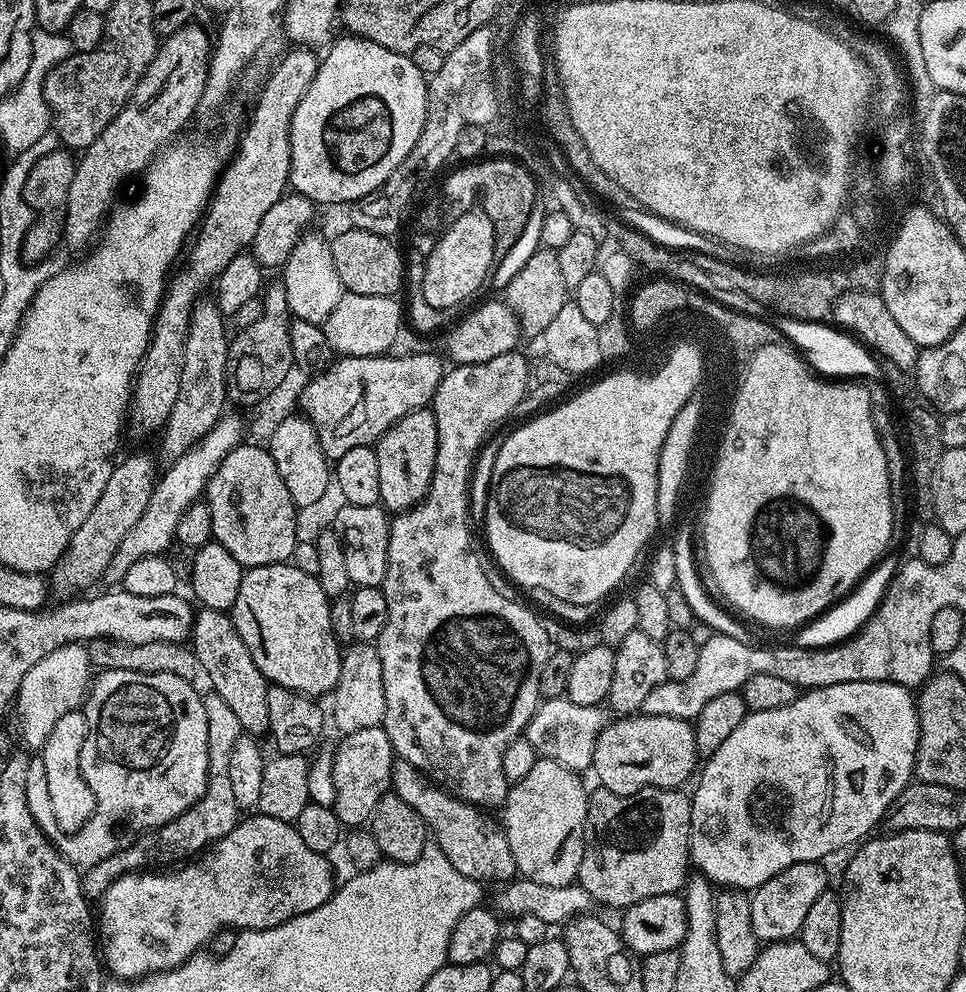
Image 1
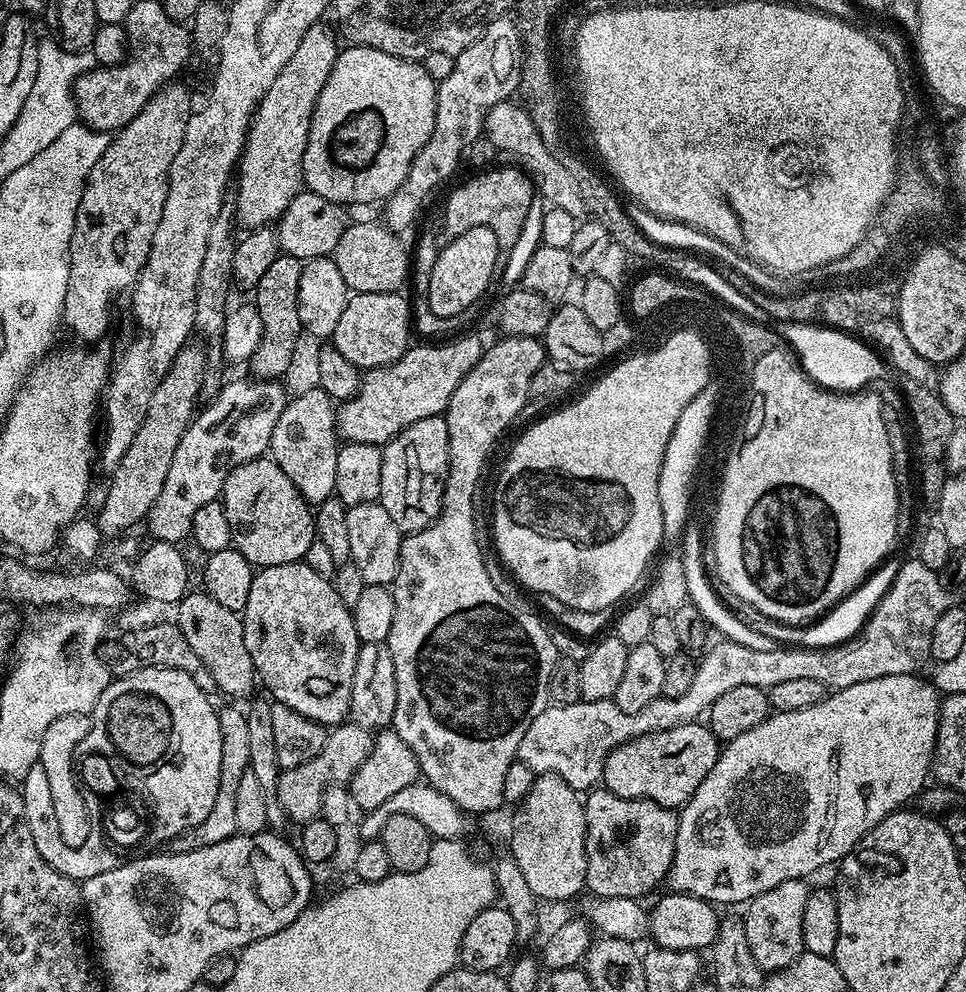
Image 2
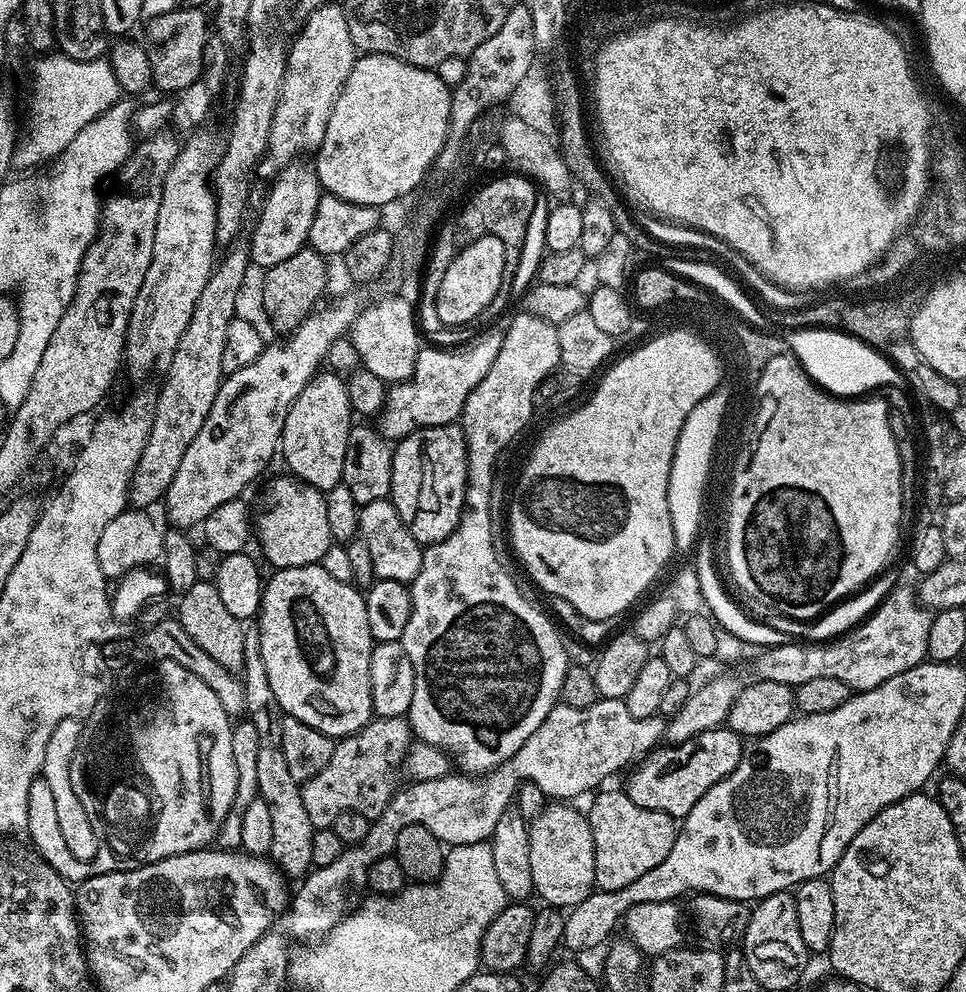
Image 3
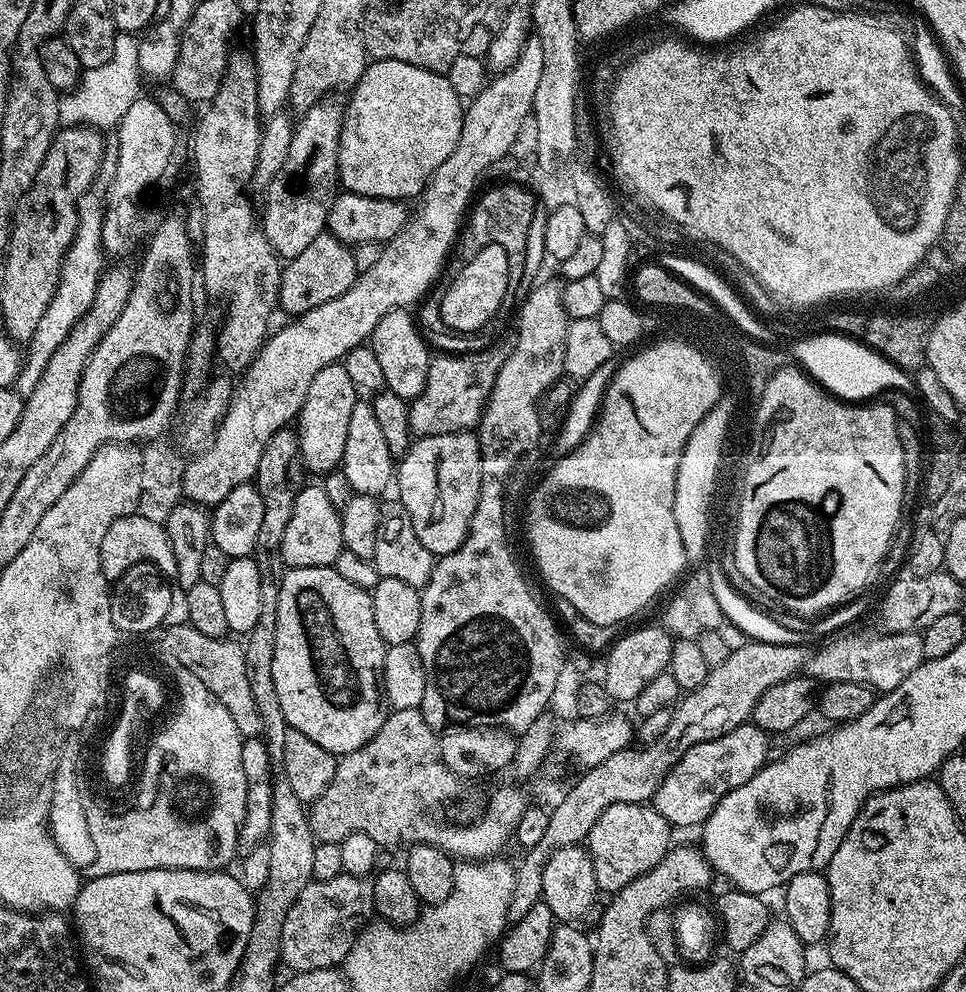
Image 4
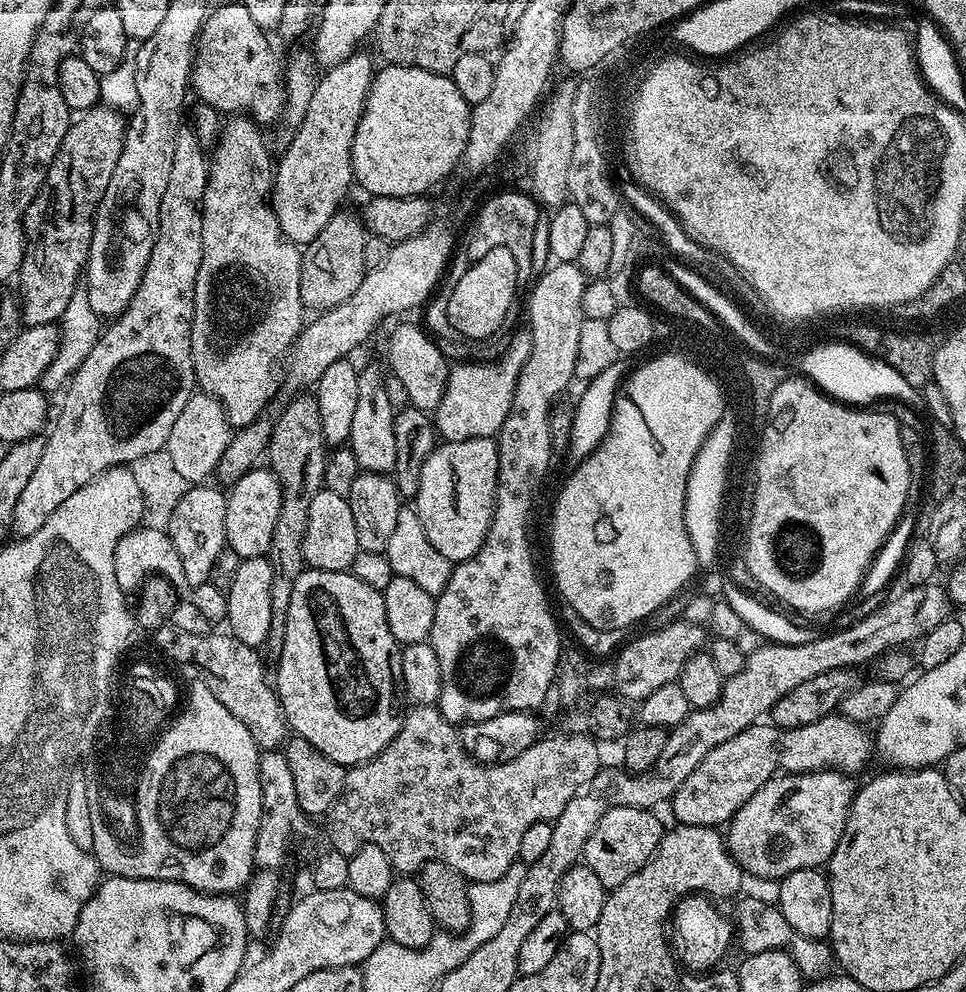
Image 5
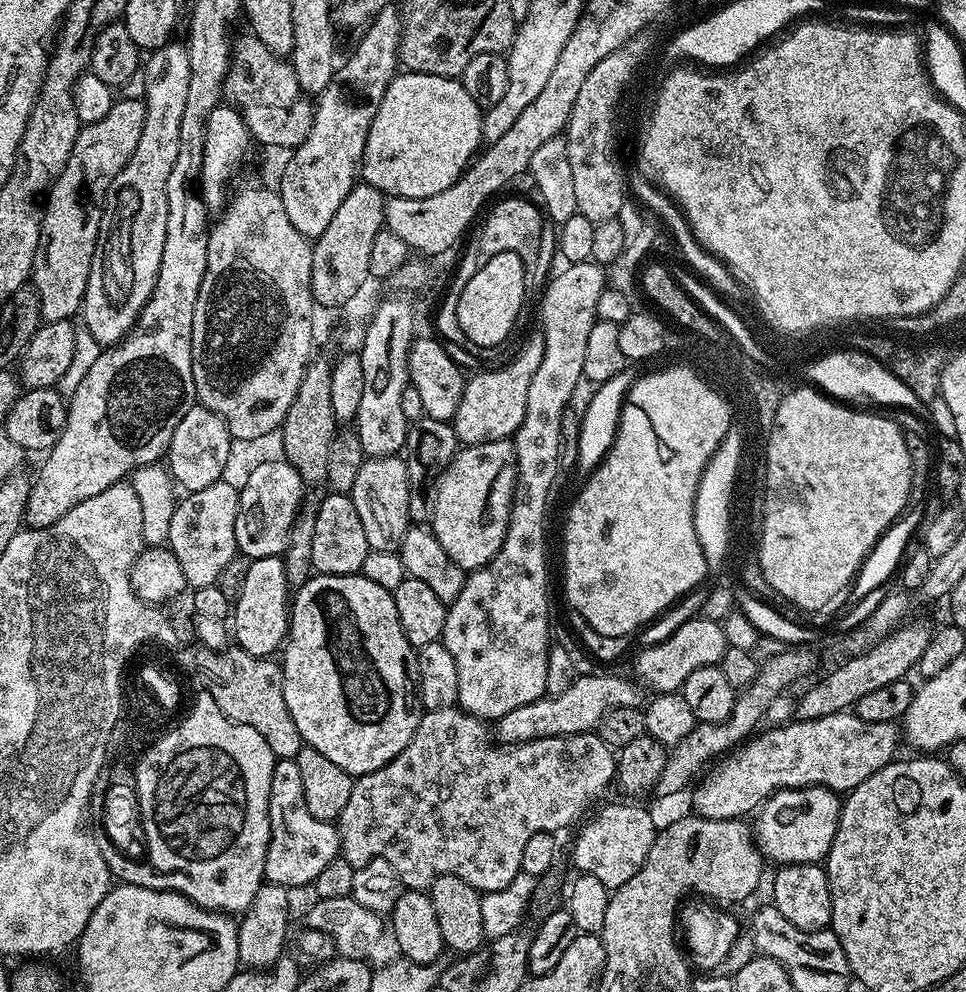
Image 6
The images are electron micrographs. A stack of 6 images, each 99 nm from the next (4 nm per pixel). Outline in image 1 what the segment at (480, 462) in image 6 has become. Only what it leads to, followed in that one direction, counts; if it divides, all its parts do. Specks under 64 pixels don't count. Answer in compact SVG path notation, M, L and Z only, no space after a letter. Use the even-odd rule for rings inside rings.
M431 407L414 410L394 422L394 426L386 430L374 447L378 454L380 504L392 514L419 504L420 499L428 493L434 474L434 458L438 454L438 426Z

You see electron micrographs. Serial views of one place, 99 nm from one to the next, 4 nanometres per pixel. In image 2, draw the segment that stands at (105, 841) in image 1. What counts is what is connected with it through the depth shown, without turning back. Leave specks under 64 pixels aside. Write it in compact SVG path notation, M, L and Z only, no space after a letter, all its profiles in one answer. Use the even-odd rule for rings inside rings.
M36 763L30 768L22 781L23 812L26 814L27 826L30 834L34 837L34 846L38 849L38 854L50 863L50 866L58 870L59 873L66 874L72 880L83 882L94 877L96 874L105 873L120 862L116 852L109 850L102 852L100 838L88 836L86 842L81 847L67 846L66 842L58 836L56 816L52 811L50 790L46 778L46 772L41 764Z

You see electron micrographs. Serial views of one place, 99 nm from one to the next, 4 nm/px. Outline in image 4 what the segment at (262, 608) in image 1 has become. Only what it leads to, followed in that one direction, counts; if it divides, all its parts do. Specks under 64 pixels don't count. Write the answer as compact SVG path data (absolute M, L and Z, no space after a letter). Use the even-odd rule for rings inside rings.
M335 567L288 568L282 578L282 590L278 590L273 678L289 728L306 734L306 738L318 742L322 750L330 750L337 758L366 746L384 725L386 715L382 703L385 647L374 623L369 589L346 582Z

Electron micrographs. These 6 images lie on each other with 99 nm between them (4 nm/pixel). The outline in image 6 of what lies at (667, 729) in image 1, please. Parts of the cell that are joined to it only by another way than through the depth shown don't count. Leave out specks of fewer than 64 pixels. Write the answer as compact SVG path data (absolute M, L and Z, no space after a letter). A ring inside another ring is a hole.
M852 710L826 714L826 718L813 720L793 719L783 726L771 727L770 730L761 736L753 735L747 742L741 743L697 786L696 793L692 796L692 804L696 807L693 808L695 815L705 816L711 820L748 818L781 788L818 787L829 788L831 792L837 794L847 794L862 782L866 782L866 778L893 763L898 756L896 747L902 744L902 732L895 723L866 722L858 718Z

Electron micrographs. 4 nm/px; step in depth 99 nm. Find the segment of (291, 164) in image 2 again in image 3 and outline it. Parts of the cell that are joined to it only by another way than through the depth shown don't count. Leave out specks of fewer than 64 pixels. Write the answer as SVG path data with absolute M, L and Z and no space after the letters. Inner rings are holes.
M326 2L318 6L303 17L304 25L291 41L288 49L288 61L284 71L284 81L278 94L278 104L274 106L274 120L270 122L270 136L268 138L268 151L260 162L259 171L265 172L268 178L275 177L288 164L297 159L299 152L311 153L320 147L322 138L326 134L326 122L330 122L330 110L346 82L350 78L350 70L357 58L356 47L350 38L350 26L346 26L346 14L343 3Z

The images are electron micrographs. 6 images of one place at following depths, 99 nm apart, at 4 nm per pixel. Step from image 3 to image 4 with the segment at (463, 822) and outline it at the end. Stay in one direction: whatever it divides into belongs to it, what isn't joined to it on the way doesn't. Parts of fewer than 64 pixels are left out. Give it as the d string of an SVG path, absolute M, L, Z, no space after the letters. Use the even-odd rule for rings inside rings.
M345 874L329 880L312 880L278 928L281 961L288 963L293 973L343 965L352 943L369 919L367 916L371 917L373 912L371 879Z

